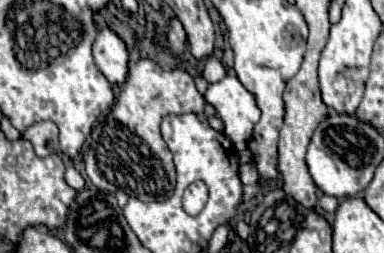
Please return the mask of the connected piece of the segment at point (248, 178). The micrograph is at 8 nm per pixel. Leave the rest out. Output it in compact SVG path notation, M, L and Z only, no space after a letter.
M253 162L239 166L239 178L242 184L257 184L259 181L259 174Z

